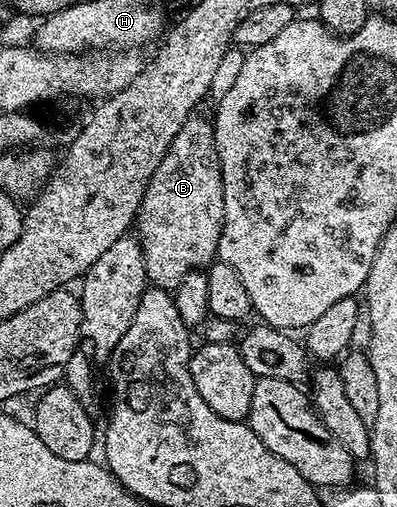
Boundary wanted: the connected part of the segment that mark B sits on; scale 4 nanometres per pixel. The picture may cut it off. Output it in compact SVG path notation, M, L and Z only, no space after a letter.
M200 117L188 118L182 132L174 136L172 147L158 164L152 179L148 181L140 212L134 223L140 247L144 249L144 267L148 270L149 283L169 292L175 291L177 284L187 274L203 271L217 261L216 249L224 231L224 185L216 147L216 131L209 119L207 122Z

